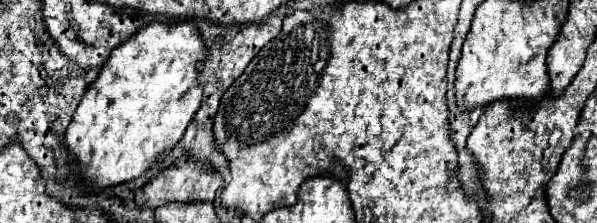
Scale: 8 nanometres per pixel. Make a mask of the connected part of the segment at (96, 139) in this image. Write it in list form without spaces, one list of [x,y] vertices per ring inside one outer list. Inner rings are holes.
[[[182,20],[176,24],[156,22],[142,26],[132,38],[112,50],[98,78],[88,86],[66,130],[70,154],[76,156],[80,172],[86,178],[86,184],[82,184],[82,188],[106,188],[134,180],[148,172],[154,162],[164,158],[164,152],[170,150],[184,136],[188,124],[200,108],[202,84],[198,80],[198,64],[206,58],[208,50],[204,46],[204,40],[196,24],[190,20]]]

